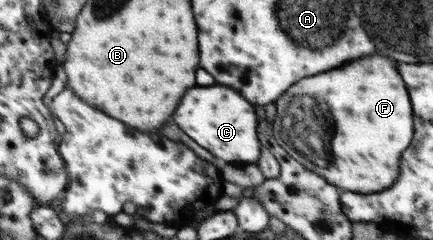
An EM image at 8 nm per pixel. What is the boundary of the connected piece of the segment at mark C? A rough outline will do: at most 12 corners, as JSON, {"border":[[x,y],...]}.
{"border":[[195,86],[173,120],[225,162],[259,160],[257,114],[237,90]]}

